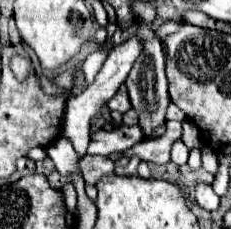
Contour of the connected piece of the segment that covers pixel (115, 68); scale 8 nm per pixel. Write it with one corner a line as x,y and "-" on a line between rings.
131,37
131,39
127,39
125,43
113,47
111,53
109,53
109,57
107,57
107,61
103,63
101,71
97,73
95,81
93,81
87,89
83,89
83,93
73,95
73,97
67,101
67,107
65,107
65,113
63,113
63,119
61,119
61,133
59,133
59,135
65,137
65,139
69,139
69,141
73,143
75,151
79,153
79,157
83,157
85,151
87,151
93,117
95,117
95,115
99,113
99,109
115,95
115,91
119,89
119,85
127,79
127,75
129,75
129,71
131,71
131,65
133,65
133,61
139,57
139,53
141,53
141,41
139,41
137,37

